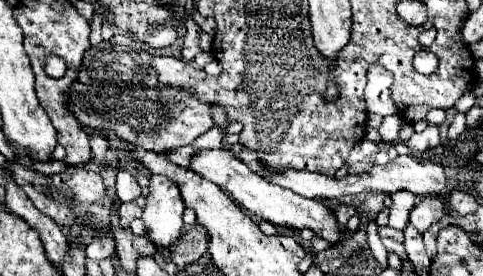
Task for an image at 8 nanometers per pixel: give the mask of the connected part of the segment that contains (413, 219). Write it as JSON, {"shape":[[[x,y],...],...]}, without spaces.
{"shape":[[[426,196],[422,198],[414,210],[410,212],[410,224],[420,230],[426,232],[432,224],[436,224],[440,218],[444,216],[444,206],[438,200],[438,196]]]}

